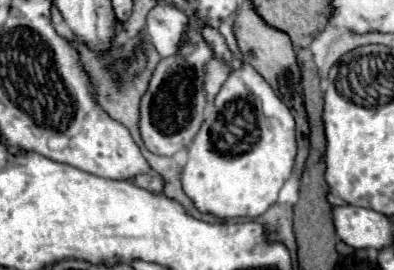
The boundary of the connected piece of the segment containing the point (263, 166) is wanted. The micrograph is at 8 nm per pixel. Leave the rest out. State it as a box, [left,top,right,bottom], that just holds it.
[180,64,296,218]

